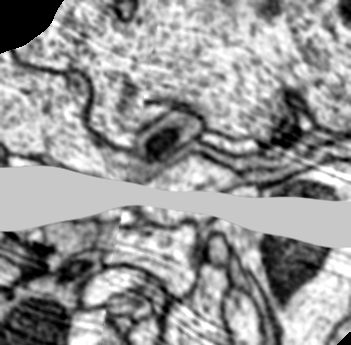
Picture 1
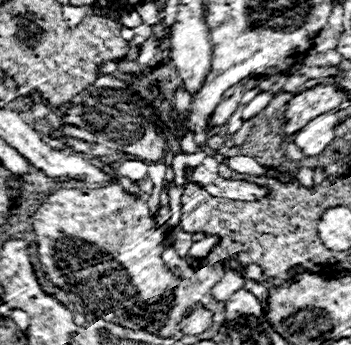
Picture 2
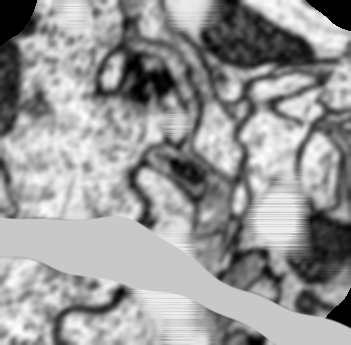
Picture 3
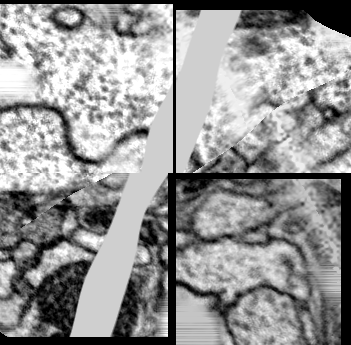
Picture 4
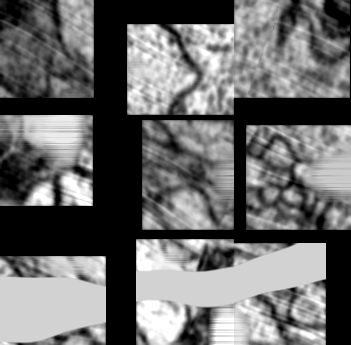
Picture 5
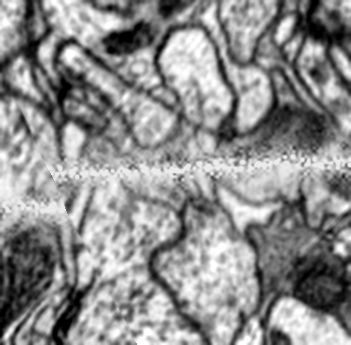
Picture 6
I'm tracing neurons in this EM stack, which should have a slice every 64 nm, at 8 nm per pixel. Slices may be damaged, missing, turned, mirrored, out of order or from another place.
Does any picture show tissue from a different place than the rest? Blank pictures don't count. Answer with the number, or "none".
2

